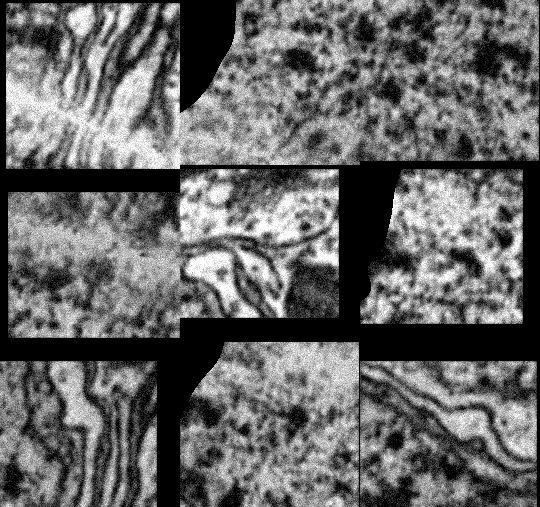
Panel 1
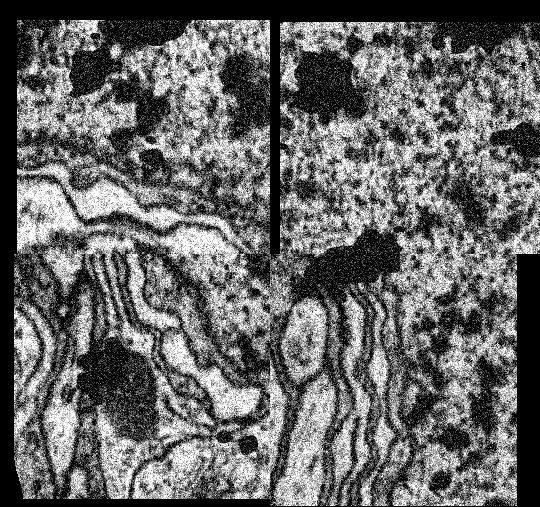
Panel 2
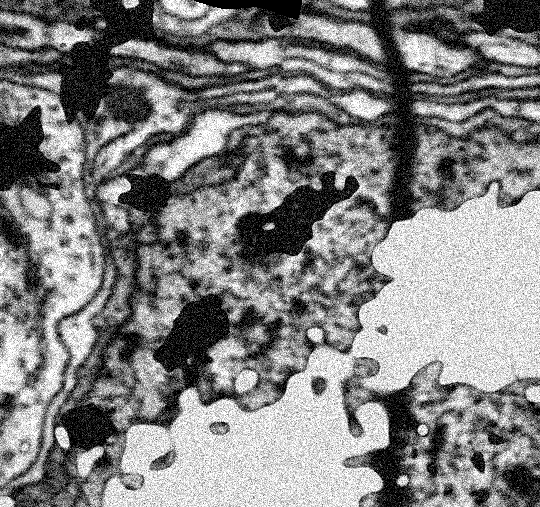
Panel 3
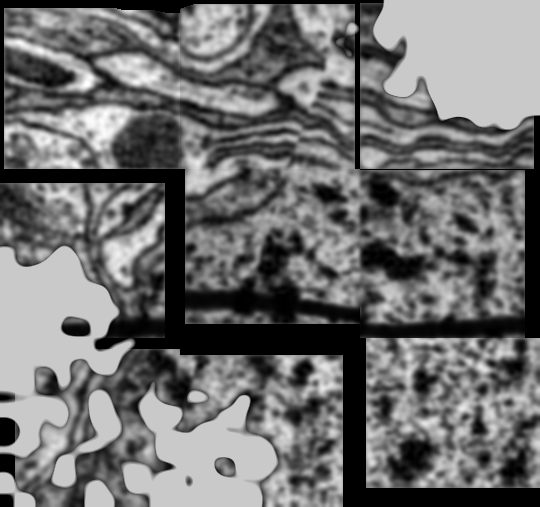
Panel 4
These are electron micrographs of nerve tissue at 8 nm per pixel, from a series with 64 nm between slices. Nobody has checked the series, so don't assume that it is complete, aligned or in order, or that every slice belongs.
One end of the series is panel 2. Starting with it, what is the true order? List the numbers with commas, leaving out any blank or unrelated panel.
2, 4, 1, 3

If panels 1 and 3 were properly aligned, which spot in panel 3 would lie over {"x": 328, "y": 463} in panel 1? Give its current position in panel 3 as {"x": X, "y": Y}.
{"x": 458, "y": 389}

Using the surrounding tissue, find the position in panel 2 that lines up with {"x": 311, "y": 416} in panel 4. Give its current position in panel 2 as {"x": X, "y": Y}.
{"x": 439, "y": 222}

